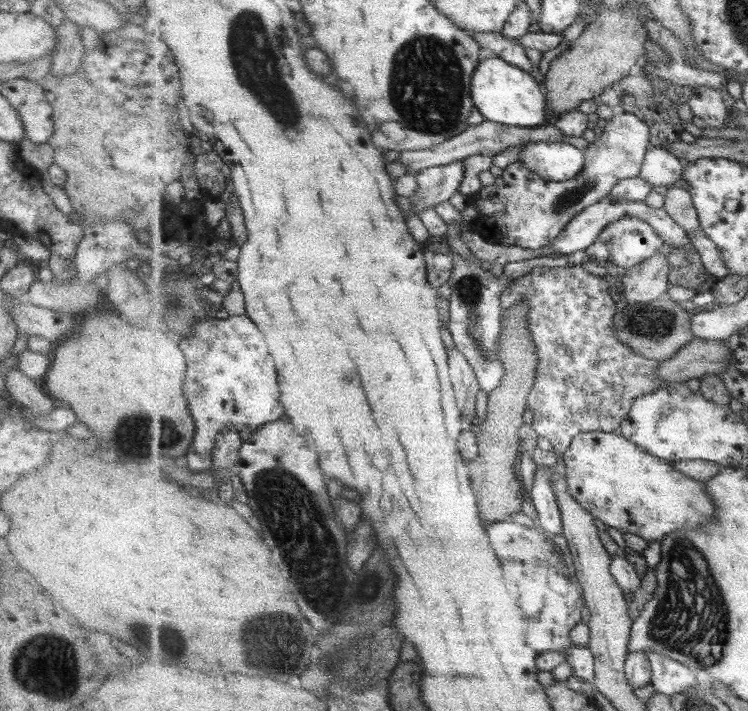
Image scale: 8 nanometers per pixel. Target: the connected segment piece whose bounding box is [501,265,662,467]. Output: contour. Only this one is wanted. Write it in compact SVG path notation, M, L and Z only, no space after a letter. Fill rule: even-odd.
M571 265L535 267L509 283L507 290L502 294L503 311L509 311L512 306L519 304L520 300L528 302L529 333L535 341L539 355L535 388L528 396L528 409L533 414L531 425L539 436L549 440L553 448L547 460L541 460L537 464L539 467L555 467L559 462L557 454L565 454L578 434L595 431L610 433L617 430L630 415L635 401L659 391L662 386L656 372L662 362L639 356L639 353L633 352L631 346L619 340L613 322L617 315L615 287L611 280L592 275L591 272L587 272L587 268Z

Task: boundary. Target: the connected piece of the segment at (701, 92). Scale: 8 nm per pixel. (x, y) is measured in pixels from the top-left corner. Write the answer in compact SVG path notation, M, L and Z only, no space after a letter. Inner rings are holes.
M708 86L694 87L694 93L688 102L688 106L691 108L694 116L703 120L704 124L706 124L706 128L715 130L729 128L729 126L725 126L725 119L730 115L731 109L725 104L725 100L723 100L719 89Z

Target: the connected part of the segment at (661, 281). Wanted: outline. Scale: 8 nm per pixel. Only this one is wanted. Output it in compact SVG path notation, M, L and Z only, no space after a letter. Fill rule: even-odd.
M656 254L628 269L618 282L628 304L649 304L666 294L671 285L669 256Z

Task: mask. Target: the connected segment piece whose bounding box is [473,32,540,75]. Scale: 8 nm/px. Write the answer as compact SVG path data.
M479 32L473 33L473 36L479 41L485 53L489 52L490 55L502 58L525 72L540 74L537 72L537 66L525 55L525 47L515 39L507 38L505 34L497 32Z

